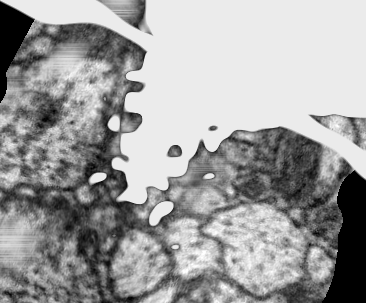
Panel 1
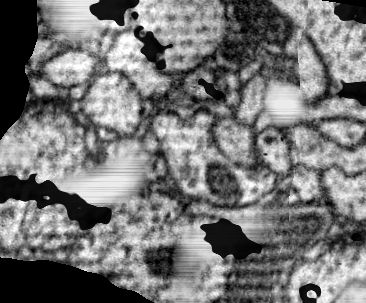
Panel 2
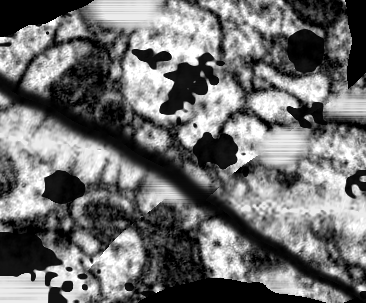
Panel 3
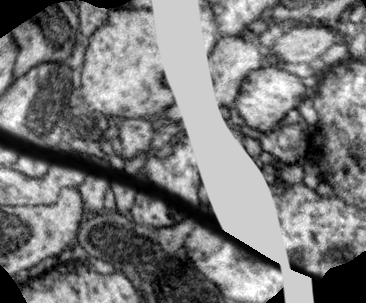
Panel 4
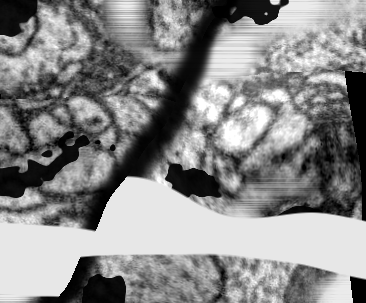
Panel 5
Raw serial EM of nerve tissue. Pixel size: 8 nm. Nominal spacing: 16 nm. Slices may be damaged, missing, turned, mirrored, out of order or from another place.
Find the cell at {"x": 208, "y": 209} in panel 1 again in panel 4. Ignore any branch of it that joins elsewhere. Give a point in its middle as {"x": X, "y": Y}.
{"x": 136, "y": 134}

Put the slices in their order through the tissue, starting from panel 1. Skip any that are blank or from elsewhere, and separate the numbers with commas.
1, 3, 5, 2, 4

